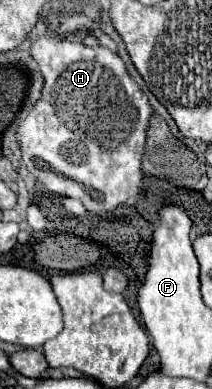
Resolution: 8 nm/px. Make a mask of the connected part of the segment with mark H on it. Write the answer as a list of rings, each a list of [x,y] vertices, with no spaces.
[[[42,37],[30,49],[34,59],[40,63],[40,71],[44,75],[44,89],[42,99],[36,103],[36,107],[16,131],[24,163],[28,165],[28,169],[32,167],[34,159],[48,163],[50,169],[58,171],[58,175],[64,175],[60,177],[58,193],[54,194],[80,199],[92,214],[113,211],[124,205],[128,199],[140,193],[146,129],[150,117],[154,115],[152,105],[128,73],[124,61],[114,51],[102,45],[88,47],[78,41]]]

